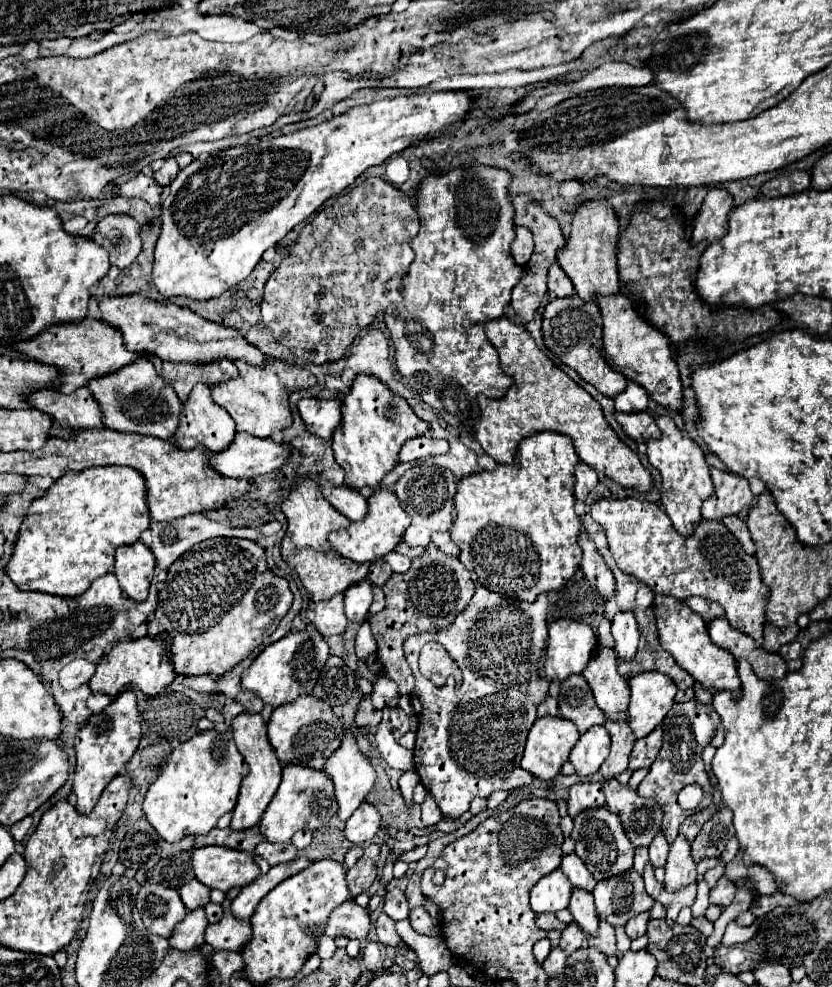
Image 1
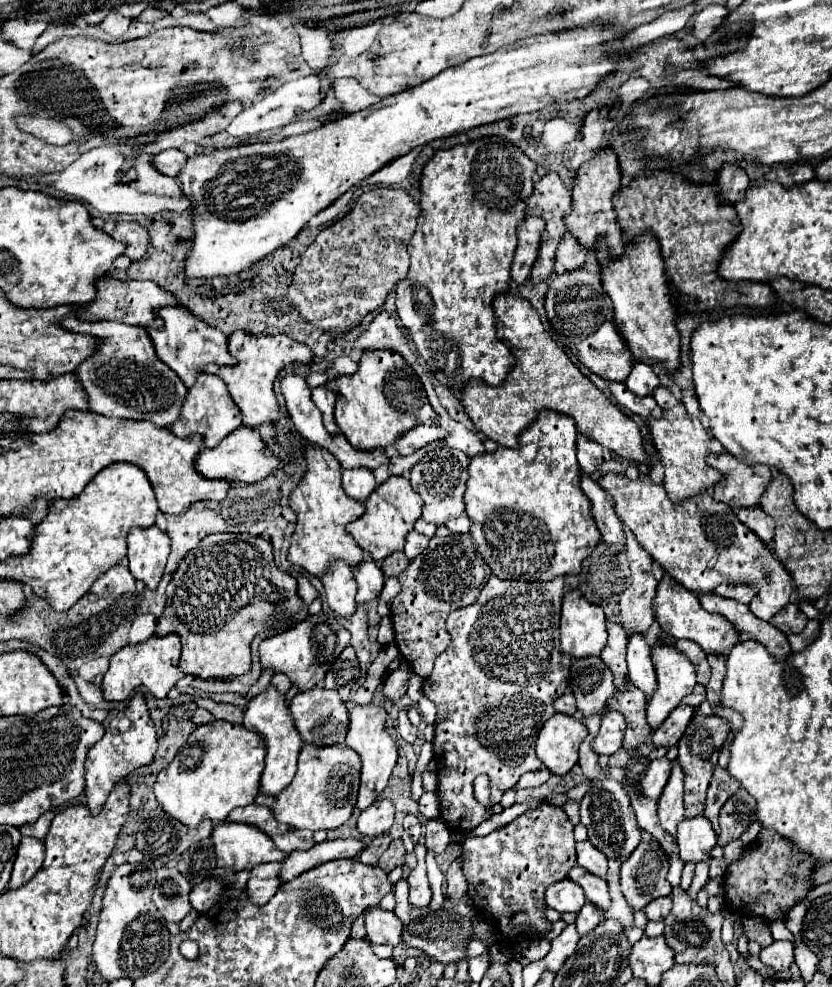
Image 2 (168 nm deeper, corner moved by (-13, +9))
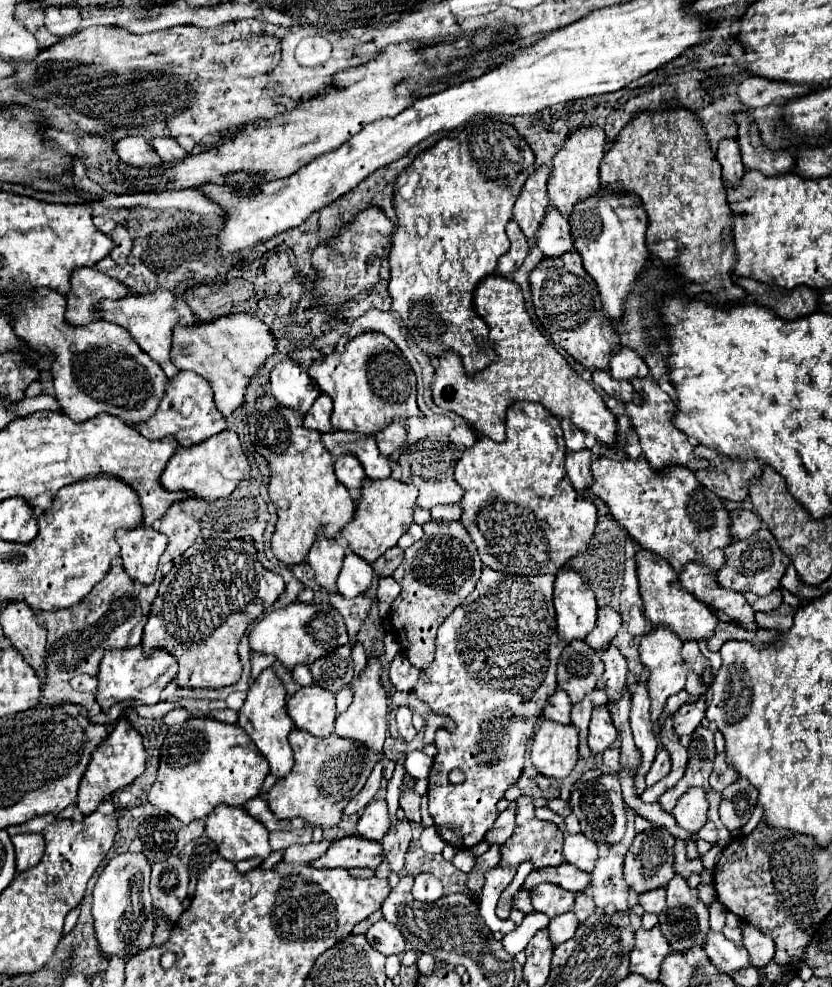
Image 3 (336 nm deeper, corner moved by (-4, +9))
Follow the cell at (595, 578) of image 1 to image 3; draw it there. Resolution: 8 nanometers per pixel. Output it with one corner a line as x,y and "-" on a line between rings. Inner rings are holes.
584,448
584,450
578,450
578,452
568,452
566,454
566,472
568,472
568,478
572,482
572,486
582,494
582,496
588,496
588,488
590,484
594,482
592,480
592,474
590,474
590,464
592,464
592,450

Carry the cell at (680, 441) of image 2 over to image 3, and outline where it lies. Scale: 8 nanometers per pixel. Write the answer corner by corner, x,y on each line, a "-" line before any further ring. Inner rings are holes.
652,376
648,378
632,378
632,386
636,388
636,392
642,398
642,404
626,404
626,414
632,420
632,426
636,428
638,436
640,436
640,446
644,450
644,456
648,458
648,462
652,464
652,468
660,470
664,466
670,464
680,464
692,470
698,468
708,468
708,460
704,458
694,458
692,446
686,440
686,434
676,430
676,426
672,424
672,410
674,410
674,402
672,398
658,386
658,382
654,382

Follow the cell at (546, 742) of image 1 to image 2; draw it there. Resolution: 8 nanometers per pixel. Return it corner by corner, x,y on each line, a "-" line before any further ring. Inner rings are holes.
553,714
539,732
537,758
551,774
567,774
577,764
579,744
587,736
587,726
567,714

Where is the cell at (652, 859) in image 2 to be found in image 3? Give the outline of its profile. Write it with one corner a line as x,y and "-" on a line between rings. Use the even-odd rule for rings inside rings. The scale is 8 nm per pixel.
666,828
644,830
634,838
634,844
630,846
630,850
626,854
626,862
624,862
624,880
628,882
628,886
632,890
642,894
642,892
648,892
648,890
654,890
654,888
668,886
668,882
676,874
672,870
674,842
676,842
676,838
672,838
672,834

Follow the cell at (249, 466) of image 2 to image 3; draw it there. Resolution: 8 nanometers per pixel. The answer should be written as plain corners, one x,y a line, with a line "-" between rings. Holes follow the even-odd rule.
224,430
192,448
178,448
174,452
174,456
170,458
170,462
166,464
160,482
170,492
182,490
194,498
214,502
218,498
230,496
234,492
234,488
238,486
238,482
244,476
248,476
248,472
250,472
250,464
248,464
244,450
238,446
236,432

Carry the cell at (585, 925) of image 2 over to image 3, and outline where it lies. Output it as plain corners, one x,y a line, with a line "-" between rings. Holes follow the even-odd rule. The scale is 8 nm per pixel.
580,892
580,894
576,894
576,908
574,908
574,914
578,916
580,922
584,922
584,920
594,912
594,908
596,908
596,904
594,904
590,892

